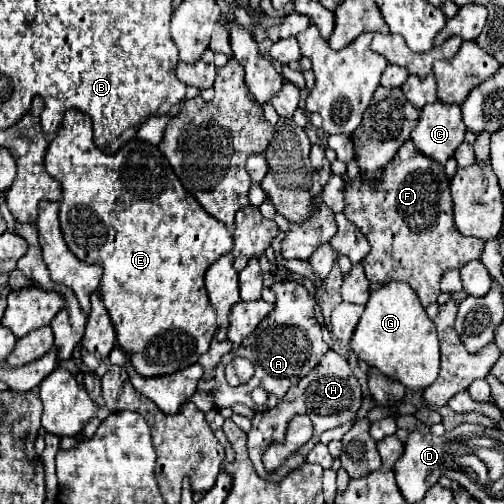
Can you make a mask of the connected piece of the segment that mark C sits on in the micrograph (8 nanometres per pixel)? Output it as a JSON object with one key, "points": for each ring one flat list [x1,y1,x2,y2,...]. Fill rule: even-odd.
{"points":[[436,100,436,104,428,104,428,108,420,112,418,126,412,130,410,138,426,158,444,166,462,144,464,134,466,128,460,106,442,106]]}

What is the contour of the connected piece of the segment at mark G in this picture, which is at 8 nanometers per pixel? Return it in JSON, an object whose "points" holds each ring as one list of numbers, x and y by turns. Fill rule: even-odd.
{"points":[[388,282,370,294,350,348,370,368,380,370,408,390,424,390,438,378,440,352,436,326,428,318,420,300,416,300,416,292,404,282]]}

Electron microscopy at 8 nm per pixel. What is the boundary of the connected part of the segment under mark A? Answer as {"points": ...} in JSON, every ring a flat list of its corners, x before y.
{"points":[[292,280,276,282,272,286,272,290,276,292,276,306,274,306,272,314,268,314,258,324,256,332,252,336,248,336,248,340,244,340,244,344,238,350,234,350,222,358,222,364,228,364,234,356,248,358,254,364,256,374,252,376,250,382,234,386,234,388,230,384,226,384,224,376,220,376,216,380,216,388,212,390,216,408,226,408,226,406,234,406,236,402,242,402,242,404,250,406,252,410,258,410,258,406,250,398,250,392,258,386,262,386,268,392,268,400,264,404,264,408,274,408,278,404,278,400,288,392,288,388,292,384,296,384,296,380,300,380,300,376,306,376,312,368,316,368,320,358,328,352,328,344,322,340,322,328,314,320,316,304,310,298,308,290,302,284,292,282]]}

